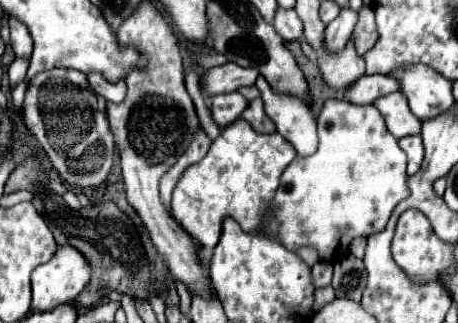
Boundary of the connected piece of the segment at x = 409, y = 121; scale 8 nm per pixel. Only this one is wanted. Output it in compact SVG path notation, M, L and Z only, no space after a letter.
M404 93L384 95L374 101L374 107L382 113L388 131L396 139L402 139L408 135L420 135L422 121L418 121L418 117L414 117L414 113L410 113Z

